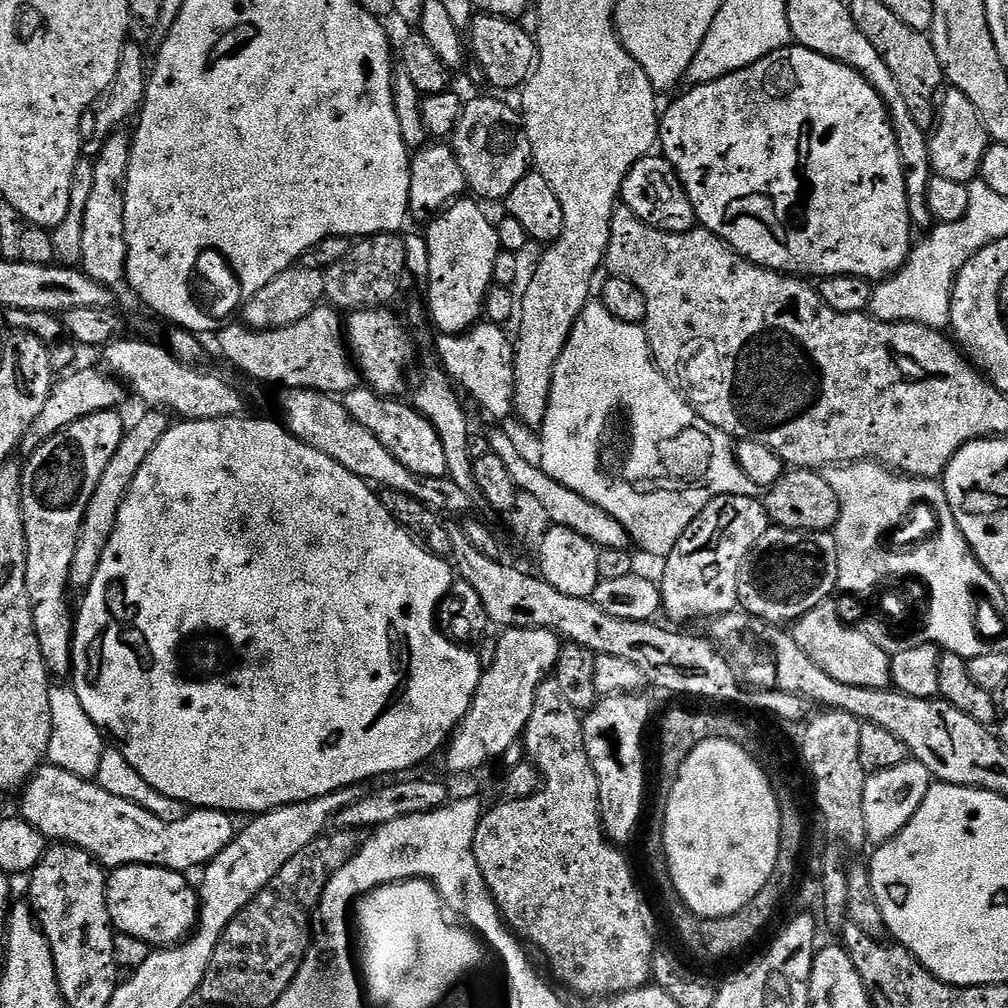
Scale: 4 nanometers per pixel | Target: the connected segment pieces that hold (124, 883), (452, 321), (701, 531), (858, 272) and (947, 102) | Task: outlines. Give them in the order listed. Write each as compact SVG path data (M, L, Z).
M131 864L117 868L107 877L108 913L115 931L125 936L142 938L153 946L171 946L180 943L195 929L198 919L198 892L188 885L189 877L182 872L172 872L169 868L155 868L149 864Z
M461 198L445 208L439 217L427 225L428 228L428 304L426 312L441 328L444 336L460 336L475 327L485 315L485 300L492 288L494 262L502 251L496 233L496 224L488 221L488 216L479 208L475 199Z
M722 495L712 499L702 514L690 522L663 561L664 577L658 580L663 615L668 615L673 625L684 626L687 620L735 613L740 603L738 578L744 559L769 526L763 503L753 495Z
M789 46L787 48L779 48L777 52L771 52L766 58L762 58L758 62L754 62L750 66L746 66L742 70L738 70L729 76L718 78L709 84L698 84L687 89L689 92L685 96L680 96L668 109L663 109L660 117L660 138L659 147L662 149L664 159L672 163L673 170L678 174L678 178L684 183L684 189L688 192L688 197L692 203L692 208L696 212L696 219L709 232L713 232L719 240L725 240L726 243L734 249L736 253L749 260L751 264L756 264L760 268L771 268L773 272L781 274L795 274L800 278L812 278L808 276L816 276L815 278L827 278L829 276L861 276L873 282L883 282L889 276L896 275L904 264L908 261L908 254L914 247L914 239L912 240L912 232L914 233L914 225L910 214L908 213L908 199L906 198L906 182L904 181L904 163L900 161L900 147L896 141L896 130L892 126L892 121L888 115L888 107L884 104L884 99L877 94L874 86L870 86L870 82L862 72L856 72L850 66L834 62L830 58L826 58L822 54L814 54L814 50L802 48L799 46Z
M949 87L939 101L938 119L928 141L933 173L942 178L950 178L950 182L971 184L979 177L982 158L986 154L989 143L990 137L978 118L978 110L974 110L974 102L970 102L966 94Z

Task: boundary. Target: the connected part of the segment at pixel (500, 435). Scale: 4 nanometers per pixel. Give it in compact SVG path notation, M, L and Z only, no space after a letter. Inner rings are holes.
M492 427L494 428L485 431L485 436L488 442L490 442L491 455L501 458L506 465L506 470L510 473L510 478L514 479L516 486L532 497L537 498L538 502L545 507L549 521L553 525L574 529L576 533L582 534L582 538L586 538L590 543L596 545L597 549L627 549L629 547L630 537L628 531L612 516L606 514L606 510L602 510L597 504L590 503L588 499L582 498L576 491L562 486L556 479L550 478L543 468L536 465L533 461L532 463L529 462L521 450L516 447L513 438L502 429L504 427Z

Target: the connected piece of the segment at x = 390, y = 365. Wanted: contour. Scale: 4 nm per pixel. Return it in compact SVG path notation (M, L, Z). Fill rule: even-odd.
M364 308L351 313L346 320L346 344L363 383L380 396L392 398L404 388L404 371L411 366L416 348L411 334L404 329L405 321L388 311L392 310Z

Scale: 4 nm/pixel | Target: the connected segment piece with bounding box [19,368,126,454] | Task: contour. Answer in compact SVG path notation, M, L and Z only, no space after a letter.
M84 368L81 372L76 371L69 371L65 375L69 375L65 380L57 379L53 383L46 402L42 402L42 410L39 411L38 418L34 418L30 430L26 430L24 439L20 442L19 451L21 453L31 454L54 434L58 434L58 430L66 430L66 426L70 426L90 414L111 412L121 407L119 404L124 400L124 392L126 396L126 388L115 376L105 374L103 371L95 372L92 368Z

